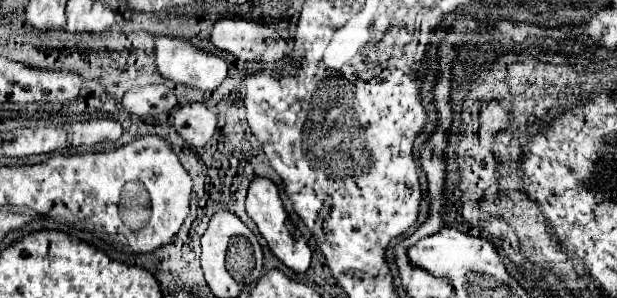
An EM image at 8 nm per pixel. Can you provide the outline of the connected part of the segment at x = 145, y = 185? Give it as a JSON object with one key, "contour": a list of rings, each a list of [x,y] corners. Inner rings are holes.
{"contour":[[[158,136],[138,138],[112,152],[94,152],[94,154],[88,152],[80,156],[58,154],[50,158],[50,166],[54,166],[54,186],[62,190],[64,206],[72,214],[92,214],[90,218],[92,232],[114,250],[122,250],[124,246],[130,246],[130,250],[136,254],[154,252],[174,238],[174,234],[180,230],[188,214],[192,180],[188,172],[182,168],[174,150]]]}

